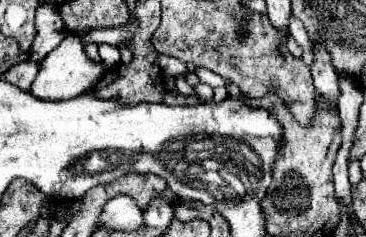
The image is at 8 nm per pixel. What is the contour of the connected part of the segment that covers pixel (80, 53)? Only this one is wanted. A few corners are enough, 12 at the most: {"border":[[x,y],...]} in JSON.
{"border":[[66,37],[42,63],[30,93],[64,101],[90,93],[106,71]]}

